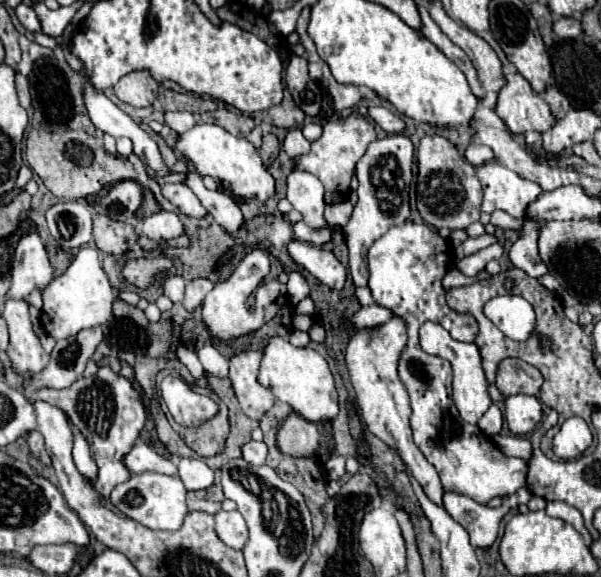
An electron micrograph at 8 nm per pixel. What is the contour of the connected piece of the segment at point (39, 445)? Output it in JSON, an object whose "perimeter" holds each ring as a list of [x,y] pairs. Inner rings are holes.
{"perimeter":[[[34,430],[34,432],[30,432],[30,434],[28,434],[28,446],[30,446],[32,454],[34,454],[36,458],[40,458],[46,466],[50,466],[50,464],[52,464],[52,460],[50,460],[50,456],[48,456],[48,452],[44,452],[44,440],[42,440],[42,434],[40,434],[38,430]]]}

